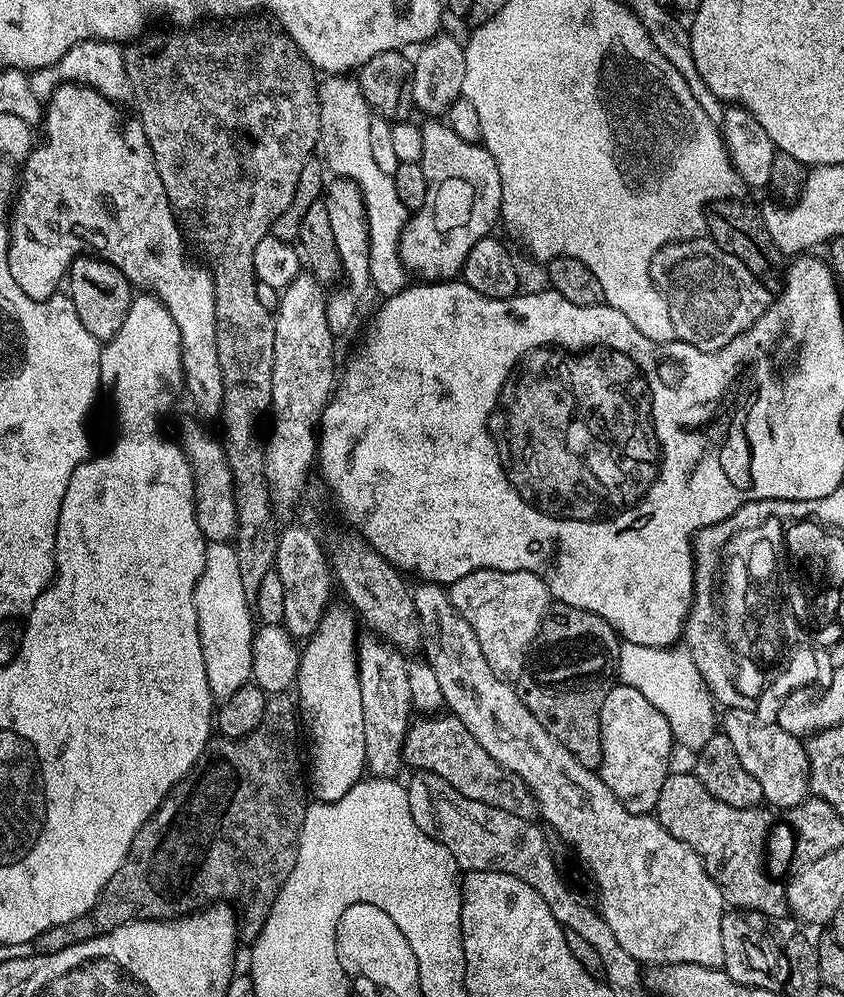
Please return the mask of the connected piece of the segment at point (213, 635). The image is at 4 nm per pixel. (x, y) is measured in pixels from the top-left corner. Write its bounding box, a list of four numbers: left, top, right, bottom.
[194,543,254,702]

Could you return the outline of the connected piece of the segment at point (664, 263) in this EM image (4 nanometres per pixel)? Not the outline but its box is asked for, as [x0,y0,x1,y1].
[650,238,774,352]

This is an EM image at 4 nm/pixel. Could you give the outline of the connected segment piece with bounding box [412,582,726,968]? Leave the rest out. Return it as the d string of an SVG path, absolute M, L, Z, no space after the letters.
M420 582L417 585L412 588L412 601L420 623L422 656L438 678L447 711L457 716L462 726L474 734L474 739L482 745L486 754L490 754L490 758L494 758L494 762L518 774L518 778L530 786L542 820L544 816L543 823L549 829L552 827L556 831L555 835L575 855L576 852L580 855L579 863L586 872L588 867L600 891L598 911L606 926L614 930L614 938L618 938L622 950L626 950L626 954L644 966L686 962L707 968L721 967L724 963L722 918L726 905L719 884L712 879L711 871L706 867L706 861L690 850L686 842L678 842L674 834L670 834L656 821L655 815L643 816L626 810L622 802L614 798L606 782L602 782L593 769L582 766L582 762L578 762L574 754L566 750L566 746L559 744L542 726L542 722L538 722L538 718L526 710L526 706L522 706L515 687L500 680L498 674L490 670L490 662L486 662L482 646L478 646L478 638L474 638L474 630L470 630L470 622L458 614L447 591L439 584Z

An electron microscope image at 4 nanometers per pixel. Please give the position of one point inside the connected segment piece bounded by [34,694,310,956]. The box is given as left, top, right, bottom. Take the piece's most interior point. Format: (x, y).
(228, 830)

